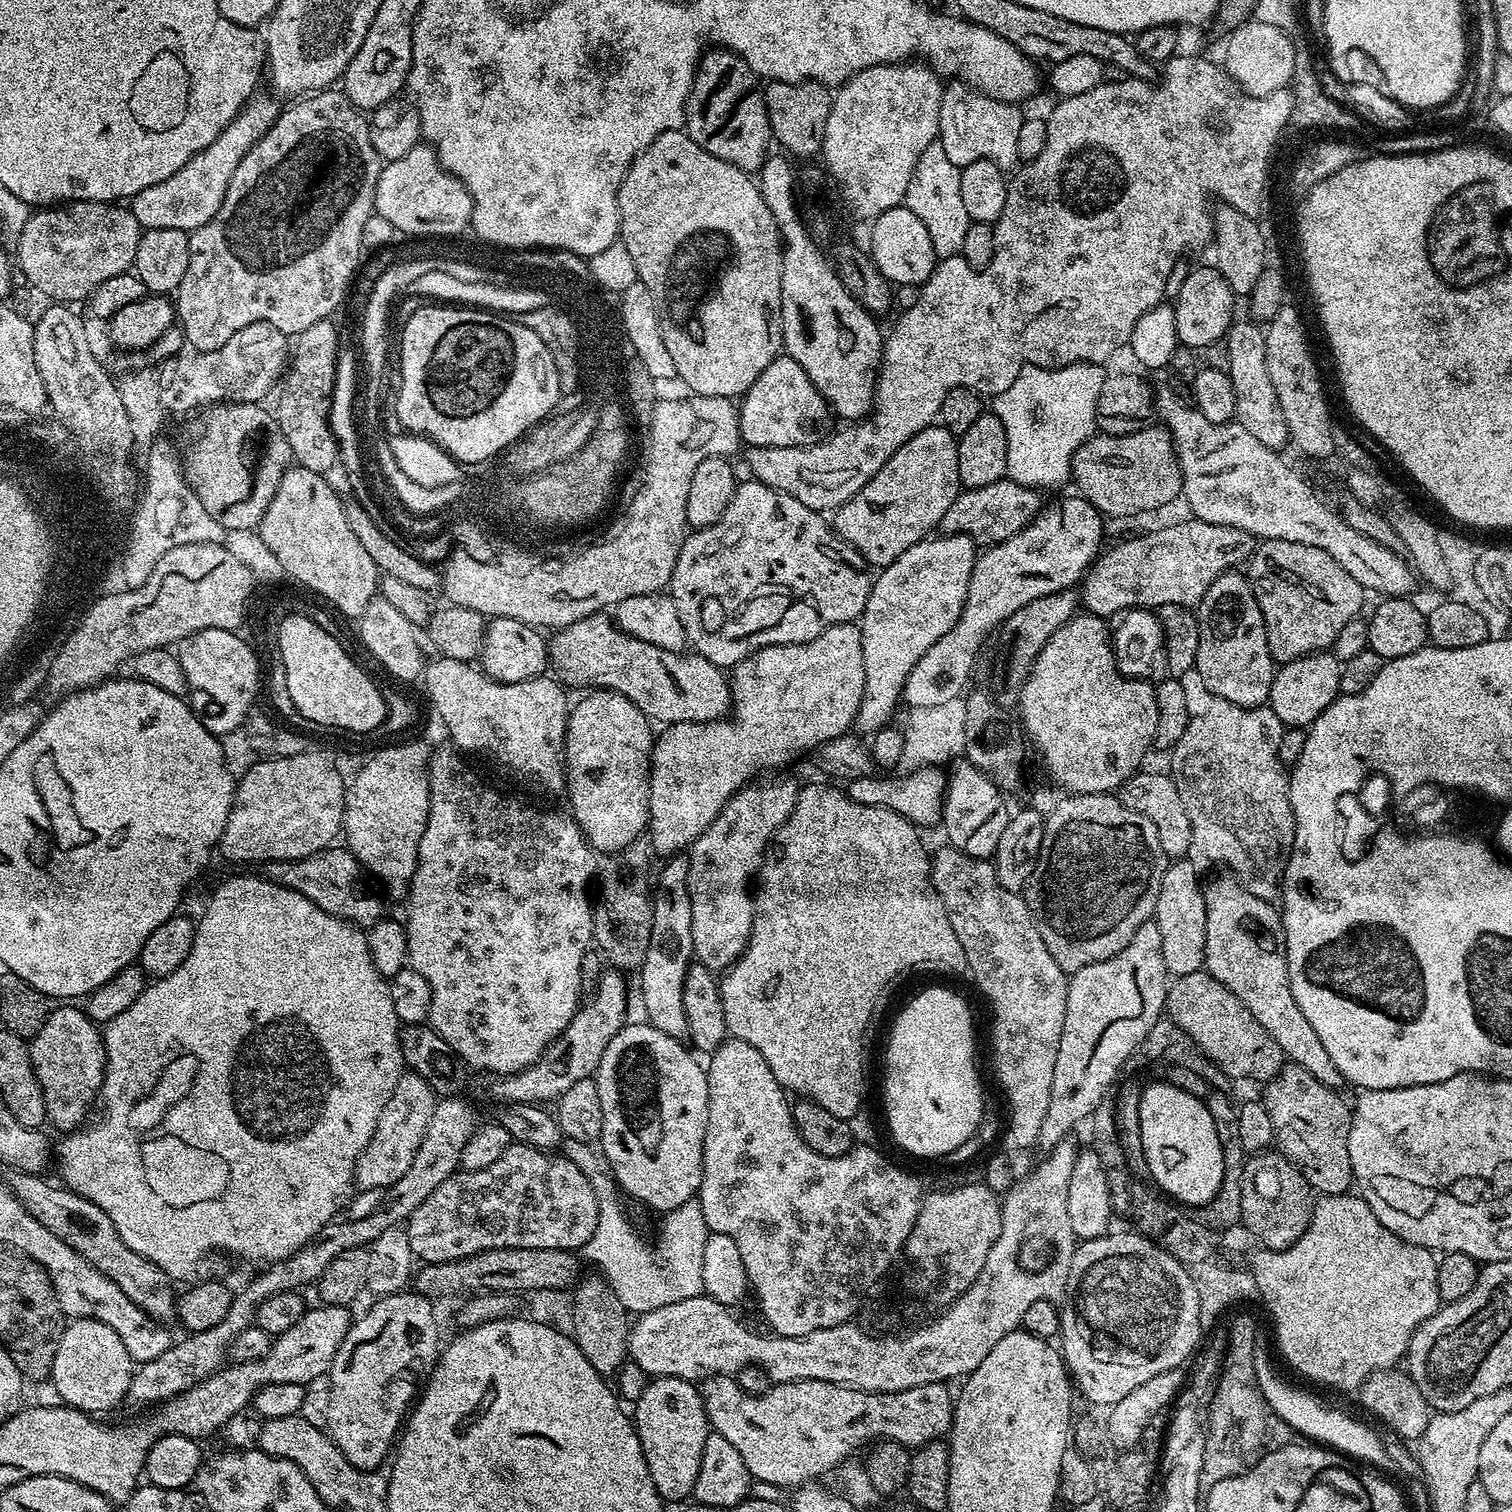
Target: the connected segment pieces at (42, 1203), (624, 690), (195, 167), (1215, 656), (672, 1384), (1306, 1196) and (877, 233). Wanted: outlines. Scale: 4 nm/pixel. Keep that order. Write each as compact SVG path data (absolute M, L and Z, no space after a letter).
M5 1167L3 1171L3 1182L11 1188L26 1211L33 1215L42 1227L46 1227L55 1237L86 1258L86 1261L106 1278L110 1278L135 1306L159 1322L168 1322L168 1319L176 1316L177 1297L174 1292L172 1296L172 1277L164 1273L157 1264L150 1262L150 1258L142 1258L142 1254L130 1250L130 1246L126 1246L126 1242L118 1238L118 1230L114 1230L114 1222L110 1222L110 1214L106 1214L106 1210L94 1206L94 1202L82 1198L69 1188L55 1188L54 1185L47 1184L43 1175L18 1172L9 1167Z
M608 614L590 615L570 626L553 631L548 645L551 667L560 671L559 679L565 685L589 684L587 687L592 690L622 694L630 698L630 702L634 702L634 706L638 706L638 710L642 710L642 714L648 717L649 721L661 720L661 725L667 726L678 722L705 724L711 720L725 719L732 706L732 690L725 669L719 668L705 656L688 655L687 651L662 650L662 646L654 646L650 642L642 642L642 638L634 638L628 632L623 632L619 623Z
M253 95L252 99L246 101L244 108L233 118L178 174L170 174L162 182L154 186L146 186L137 196L131 197L130 207L134 218L138 218L141 229L147 230L182 230L189 234L196 228L206 226L214 214L218 214L218 206L222 206L222 198L226 196L226 186L230 186L230 178L234 178L234 170L238 170L238 162L246 158L246 154L266 135L280 117L282 104L275 95L260 96Z
M1240 570L1223 572L1206 590L1198 605L1200 633L1198 658L1194 669L1200 675L1208 694L1234 702L1243 708L1262 708L1267 705L1274 661L1268 645L1266 622L1254 598L1252 581Z
M657 1376L649 1379L646 1390L642 1390L642 1398L634 1401L634 1408L636 1408L634 1423L642 1446L642 1454L646 1458L648 1473L658 1490L660 1499L665 1502L684 1500L687 1496L689 1499L696 1491L698 1470L702 1470L702 1450L706 1446L706 1438L710 1431L701 1389L690 1380Z
M1257 1153L1244 1163L1241 1195L1244 1218L1248 1227L1260 1234L1260 1240L1270 1244L1272 1252L1292 1246L1312 1220L1314 1194L1305 1176L1294 1172L1295 1166L1281 1153L1276 1158L1266 1158L1262 1153Z
M906 206L885 208L881 216L871 221L872 252L870 259L877 271L892 286L897 284L913 284L919 286L930 278L935 270L938 257L934 254L934 242L930 242L930 234L922 223L922 218L914 214Z

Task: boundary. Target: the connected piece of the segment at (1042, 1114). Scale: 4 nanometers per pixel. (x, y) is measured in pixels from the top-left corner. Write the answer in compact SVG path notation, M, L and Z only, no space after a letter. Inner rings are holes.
M943 846L931 857L932 886L944 904L966 950L967 971L972 972L978 987L984 991L986 999L992 1003L992 1056L996 1059L996 1076L1008 1095L1008 1108L1012 1117L1008 1120L1008 1132L1020 1148L1035 1145L1040 1139L1042 1118L1046 1118L1046 1106L1050 1106L1050 1082L1054 1082L1054 1062L1058 1058L1058 1046L1062 1038L1062 1026L1066 1018L1066 994L1069 977L1054 962L1038 926L1030 914L1023 895L1006 890L998 882L996 865L991 859L979 860L959 852L957 848Z

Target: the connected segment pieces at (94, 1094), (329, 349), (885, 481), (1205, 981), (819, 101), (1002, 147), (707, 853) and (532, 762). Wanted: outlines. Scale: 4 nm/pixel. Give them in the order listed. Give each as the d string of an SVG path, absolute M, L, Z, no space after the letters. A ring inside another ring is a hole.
M53 1007L38 1034L31 1037L28 1053L34 1074L42 1086L47 1123L61 1128L61 1133L75 1132L89 1119L92 1103L97 1103L104 1081L104 1037L101 1029L79 1007Z
M331 319L314 322L314 326L302 330L295 337L290 365L282 380L284 389L280 392L274 416L280 433L289 443L293 461L301 468L321 474L328 474L338 464L338 445L332 432L330 413L332 391L336 385L336 351L339 350L342 336L339 331L336 333L332 323Z
M929 426L914 434L914 438L910 438L906 446L898 449L890 458L890 462L886 462L886 466L882 466L882 470L878 470L878 474L874 474L874 478L870 478L870 482L866 482L866 486L862 486L862 490L858 490L854 498L850 498L850 502L835 509L836 535L854 546L854 550L858 550L858 554L862 554L862 558L867 560L869 565L883 566L894 562L898 554L910 550L910 546L925 539L933 530L939 529L941 518L946 514L946 510L950 510L950 502L954 502L954 498L962 491L958 478L956 442L957 437L953 436L949 428L943 426Z
M1207 970L1177 976L1169 983L1166 1016L1200 1047L1202 1054L1206 1054L1206 1058L1213 1060L1222 1071L1235 1073L1241 1082L1272 1080L1286 1063L1284 1051L1280 1049L1278 1042L1274 1042L1274 1038L1270 1038L1270 1034L1262 1030L1260 1023L1254 1019L1254 1014L1250 1014L1250 1010L1246 1010L1246 1006L1238 1002L1236 995L1226 990L1226 986L1222 986L1222 982L1214 979Z
M774 80L763 89L763 93L775 143L780 143L785 148L781 149L792 158L812 156L815 152L817 155L824 147L826 118L830 118L833 93L829 85L813 80L804 80L801 84Z
M963 82L949 83L944 89L940 107L938 142L942 150L946 150L946 158L950 158L958 169L979 160L989 160L1005 170L1015 169L1020 160L1018 130L1022 130L1022 122L1026 118L1025 113L1020 111L1022 108L1019 104L995 100Z
M765 774L738 790L712 825L687 849L690 874L692 954L711 972L723 973L744 953L752 933L754 896L750 889L781 826L790 818L801 790L788 774Z
M441 655L438 660L429 659L424 665L422 683L434 711L440 715L444 728L453 745L461 753L485 752L492 760L497 760L504 768L537 780L548 792L563 793L566 788L566 769L564 766L564 735L568 725L570 699L564 691L565 685L559 679L545 674L535 676L526 682L503 684L490 678L475 663Z

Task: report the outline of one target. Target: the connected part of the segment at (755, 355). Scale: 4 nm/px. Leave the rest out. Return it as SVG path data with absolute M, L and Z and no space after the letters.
M675 128L674 130L666 130L662 134L658 134L658 138L654 142L650 142L650 146L646 146L646 150L642 150L642 154L638 154L634 158L634 162L630 166L630 170L626 174L622 186L618 190L618 210L620 211L620 235L618 240L625 244L627 250L630 250L631 257L634 258L634 266L637 268L637 281L644 284L646 290L650 290L654 294L654 302L656 303L658 318L660 319L660 329L662 330L662 340L666 342L666 350L670 350L670 355L674 357L674 366L678 368L678 373L682 374L682 378L687 381L691 389L697 390L699 396L743 397L748 387L758 378L758 374L762 374L762 370L766 370L766 366L770 366L770 362L774 362L777 356L781 355L782 345L784 343L782 330L780 329L780 303L782 302L782 241L778 226L774 222L774 214L770 214L770 206L766 206L765 200L762 199L759 183L757 183L749 173L745 172L744 169L734 166L722 158L714 158L714 154L702 150L702 146L698 146L698 142L694 142L694 138L690 138L687 132Z

